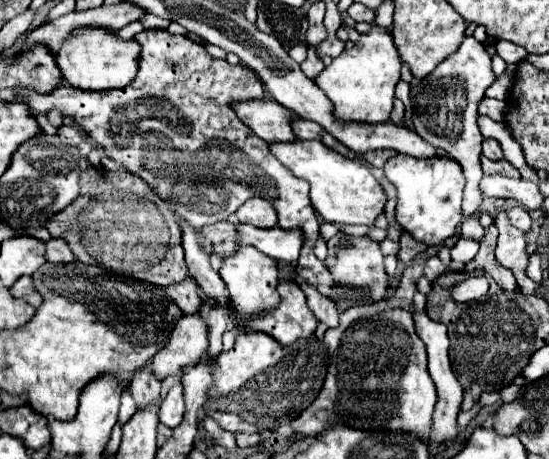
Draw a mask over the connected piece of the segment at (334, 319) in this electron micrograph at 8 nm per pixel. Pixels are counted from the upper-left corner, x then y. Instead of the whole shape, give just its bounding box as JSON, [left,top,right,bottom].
[294,277,338,327]

